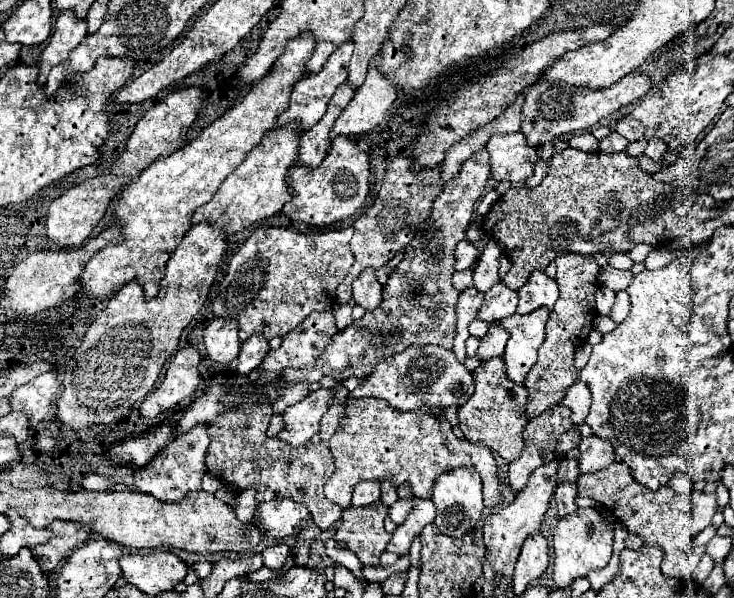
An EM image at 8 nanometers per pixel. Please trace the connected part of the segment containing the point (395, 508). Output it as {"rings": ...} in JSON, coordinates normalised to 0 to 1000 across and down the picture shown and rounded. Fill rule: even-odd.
{"rings":[[[553,834],[553,838],[540,838],[534,848],[531,848],[531,855],[529,855],[529,865],[540,875],[540,878],[545,878],[545,875],[550,875],[550,868],[553,868],[553,861],[556,861],[556,855],[561,851],[561,838],[559,834]]]}

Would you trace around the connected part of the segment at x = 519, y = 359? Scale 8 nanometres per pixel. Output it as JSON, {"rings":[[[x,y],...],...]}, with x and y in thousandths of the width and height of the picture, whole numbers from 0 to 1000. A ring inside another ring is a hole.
{"rings":[[[736,513],[725,523],[700,523],[695,533],[678,537],[678,543],[684,543],[695,557],[684,600],[689,610],[692,634],[706,644],[714,640],[717,624],[730,607],[733,580],[741,574],[741,547],[747,537],[747,523],[749,520],[744,513]]]}

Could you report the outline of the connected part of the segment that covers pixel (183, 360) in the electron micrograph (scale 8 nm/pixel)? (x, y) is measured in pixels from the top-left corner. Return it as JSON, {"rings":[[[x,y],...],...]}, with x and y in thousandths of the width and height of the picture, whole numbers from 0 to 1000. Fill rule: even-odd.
{"rings":[[[264,580],[245,584],[234,597],[218,647],[193,671],[191,691],[196,697],[213,697],[221,687],[229,687],[253,664],[259,664],[272,640],[270,607],[272,607],[272,590]]]}

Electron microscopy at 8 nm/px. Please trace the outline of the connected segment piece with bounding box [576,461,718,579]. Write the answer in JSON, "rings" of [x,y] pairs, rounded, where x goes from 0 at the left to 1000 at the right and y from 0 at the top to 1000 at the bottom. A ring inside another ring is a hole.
{"rings":[[[837,771],[820,788],[796,791],[787,798],[785,808],[790,831],[804,831],[834,851],[858,891],[875,898],[877,911],[896,911],[905,918],[905,962],[918,968],[937,968],[946,958],[954,931],[943,925],[943,901],[970,875],[970,861],[978,851],[973,824],[962,828],[943,821],[940,828],[926,828],[913,814],[888,821],[880,811],[866,808],[856,778],[847,771]]]}

